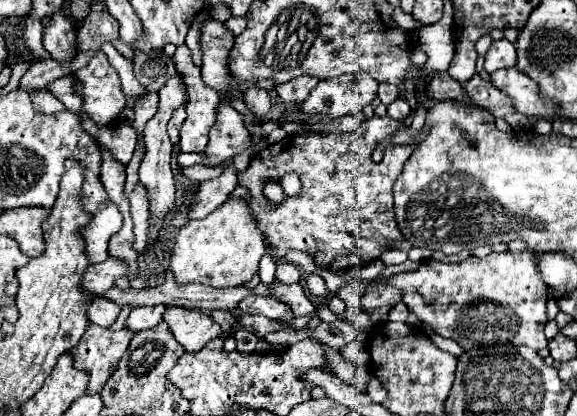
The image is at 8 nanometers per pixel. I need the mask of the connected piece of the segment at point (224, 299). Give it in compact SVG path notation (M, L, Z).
M168 270L166 272L166 282L158 288L144 288L144 290L120 290L120 288L112 288L112 290L106 290L104 294L100 294L102 298L110 298L112 302L116 302L118 306L154 306L154 304L166 304L166 306L184 306L184 308L198 308L198 310L204 310L204 312L210 312L210 310L232 310L240 304L240 300L244 300L246 296L274 296L272 294L272 286L268 284L258 284L254 288L248 288L248 286L238 286L238 288L208 288L208 286L202 286L202 284L188 284L188 286L178 286L172 272Z

